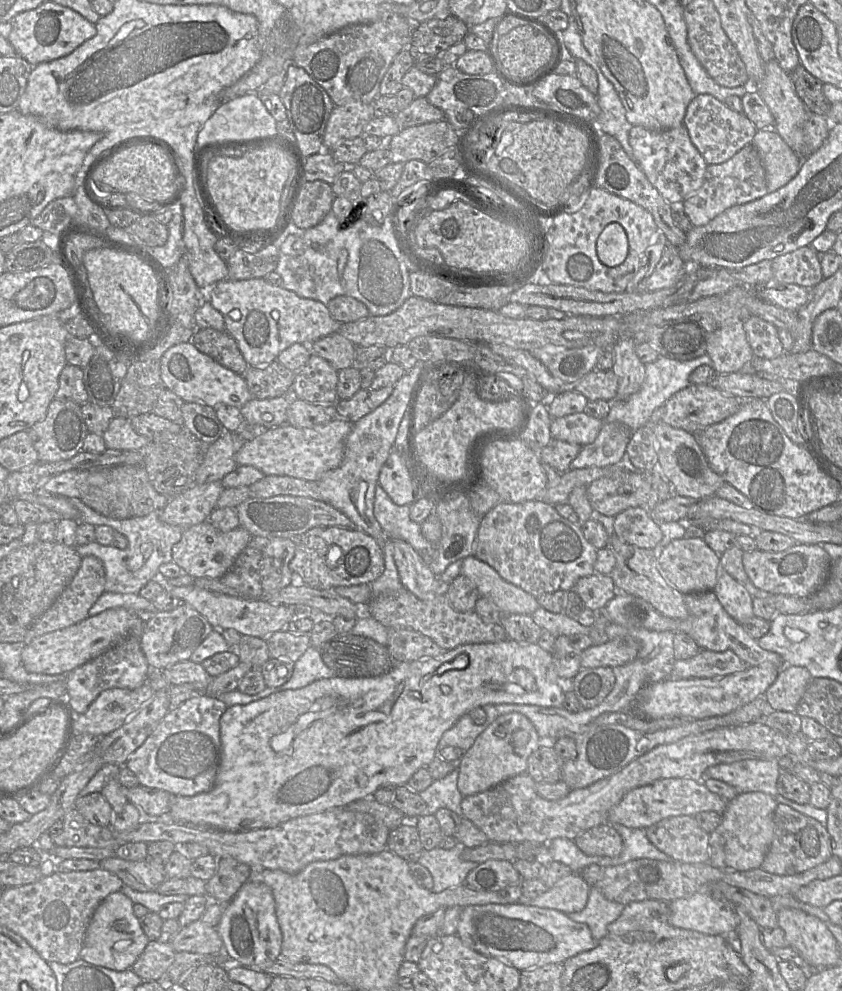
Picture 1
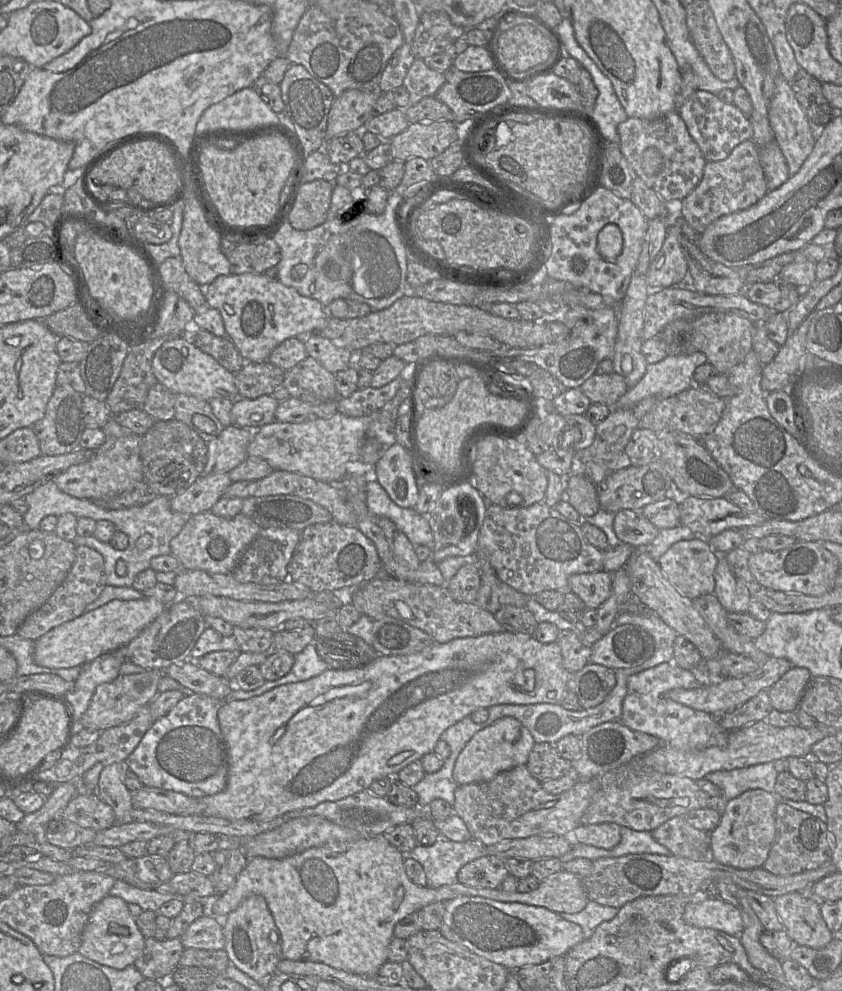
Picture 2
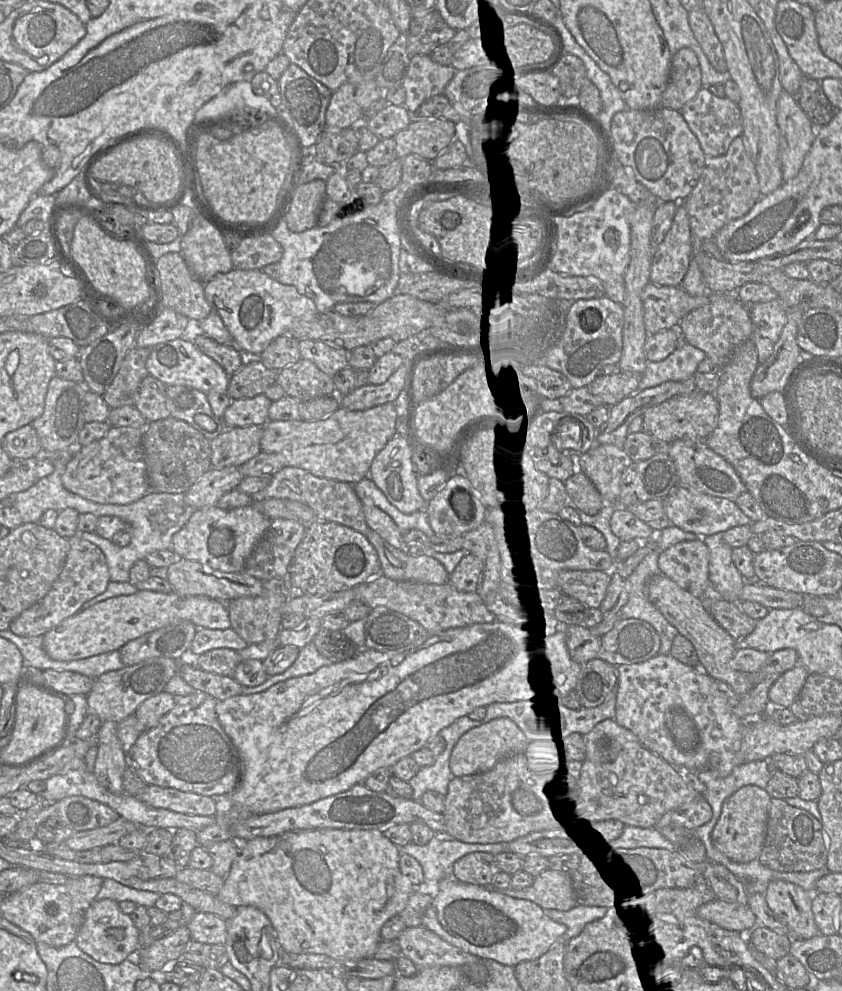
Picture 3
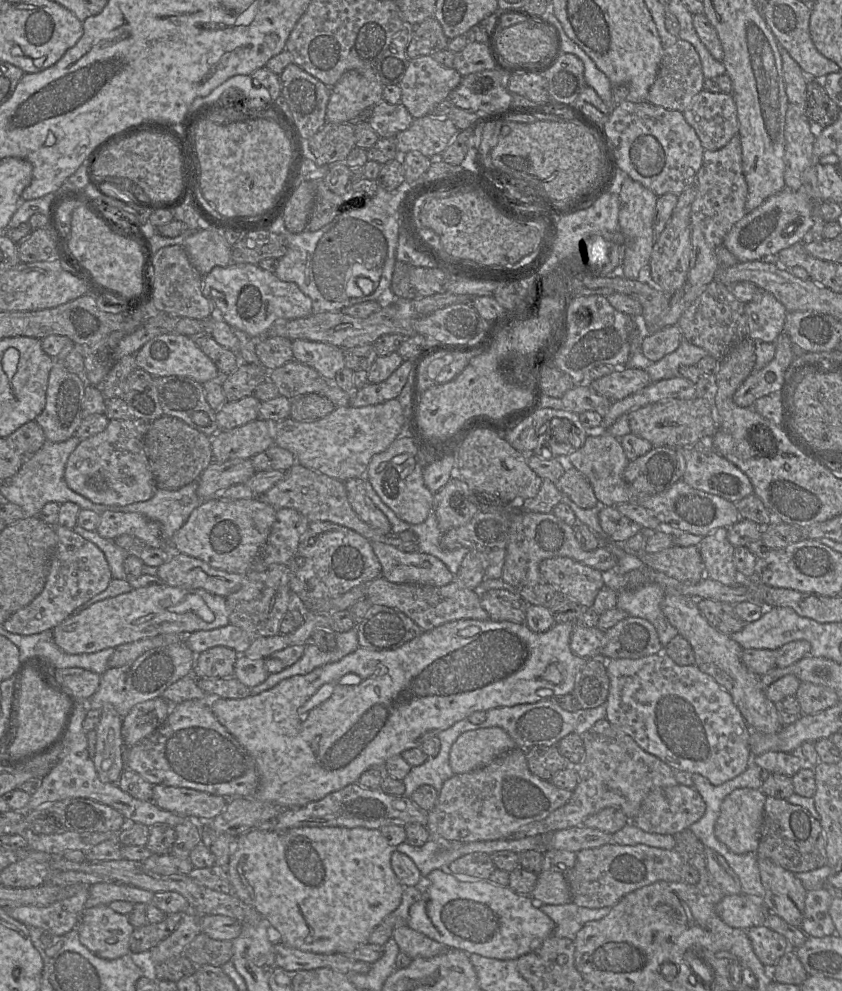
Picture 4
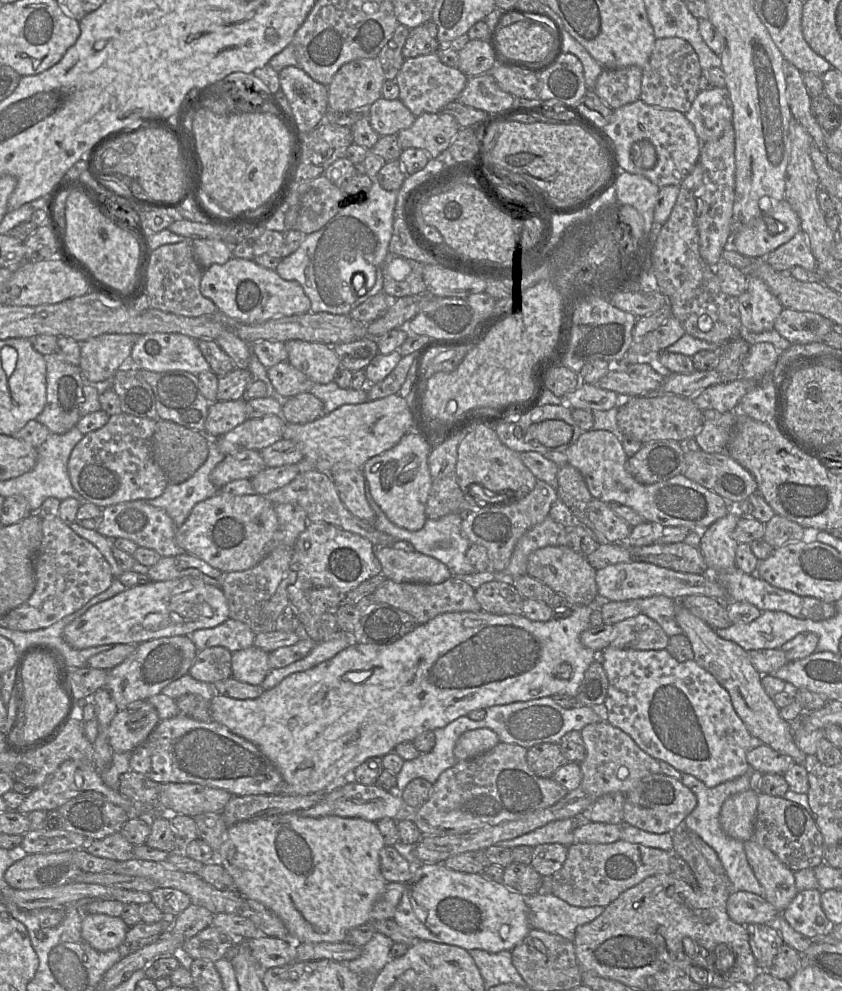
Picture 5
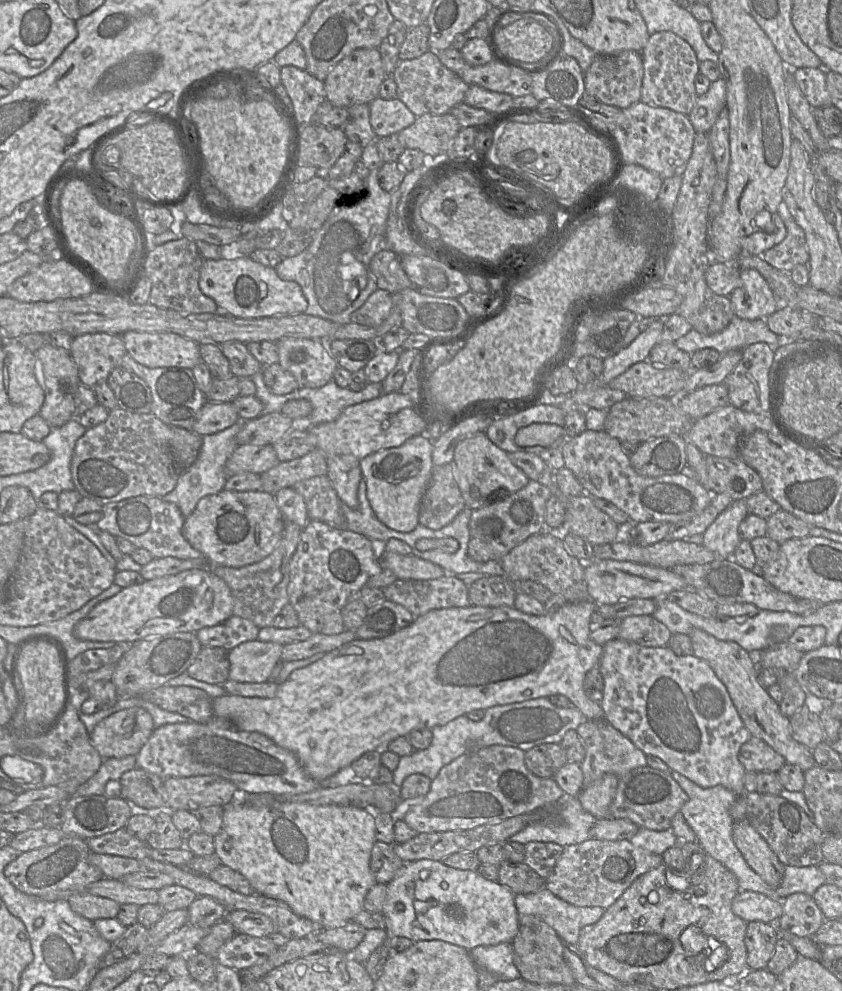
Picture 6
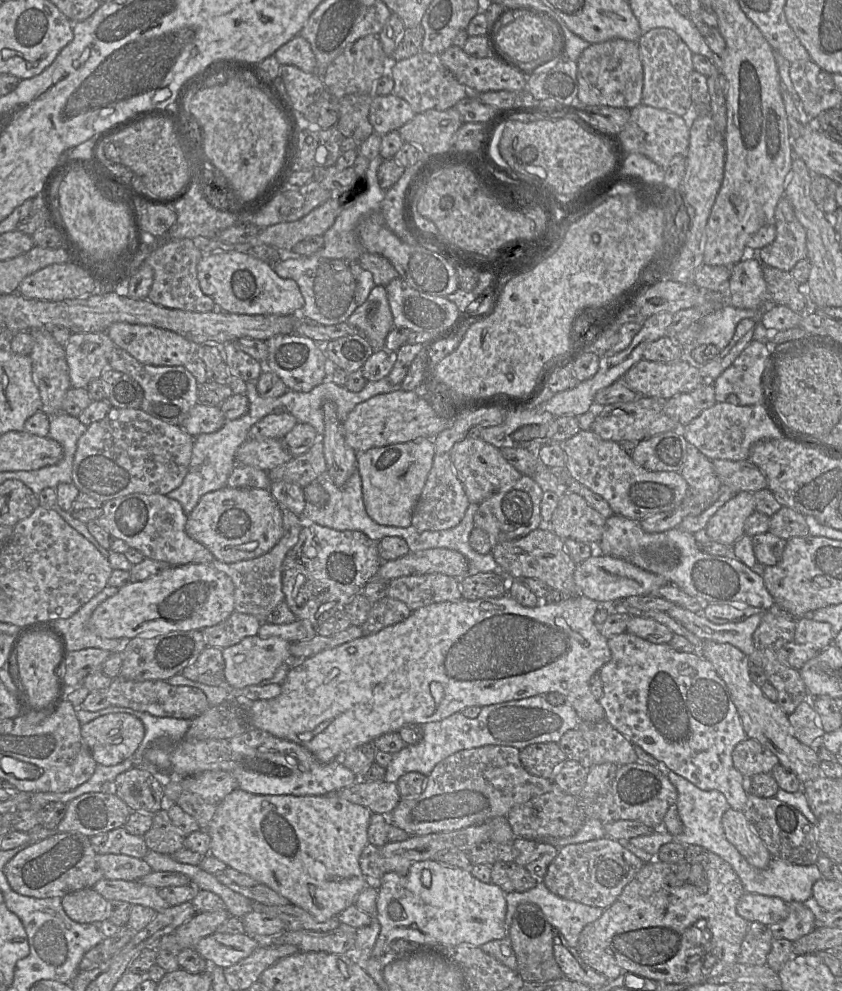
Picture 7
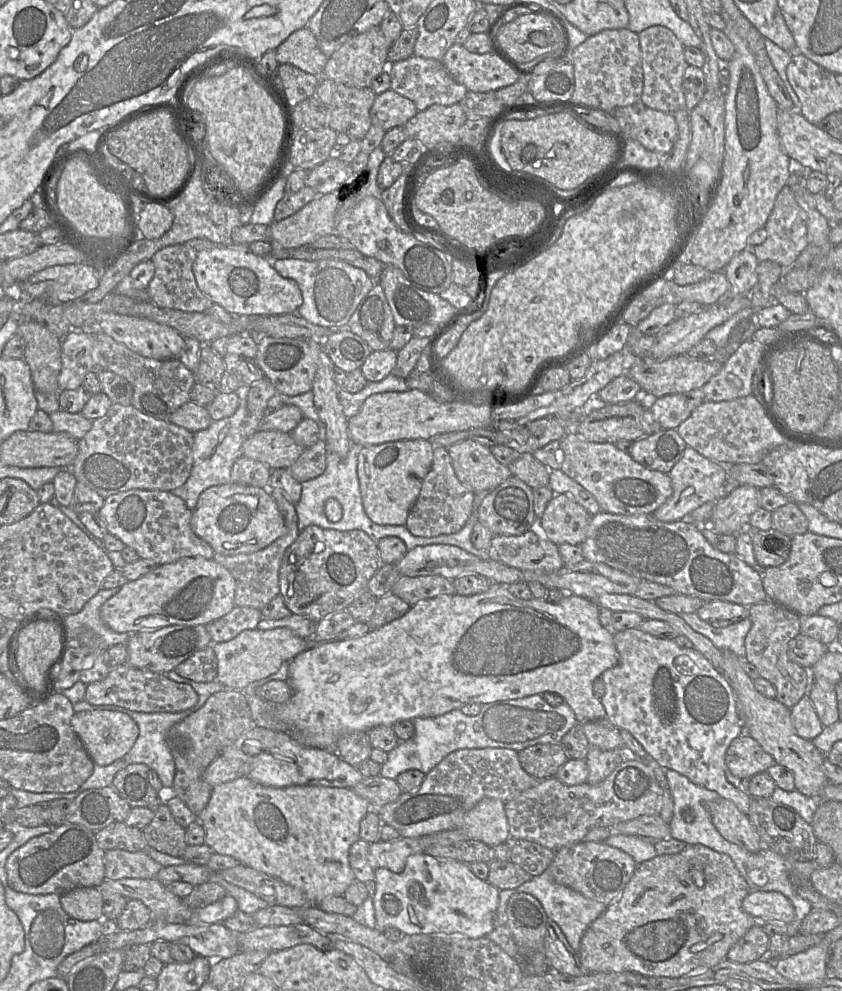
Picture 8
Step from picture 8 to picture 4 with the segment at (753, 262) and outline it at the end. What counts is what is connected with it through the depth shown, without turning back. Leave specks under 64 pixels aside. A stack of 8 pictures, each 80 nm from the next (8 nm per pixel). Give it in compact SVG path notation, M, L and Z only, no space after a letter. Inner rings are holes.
M766 291L744 305L747 317L747 337L753 341L775 343L783 333L788 311L783 304Z

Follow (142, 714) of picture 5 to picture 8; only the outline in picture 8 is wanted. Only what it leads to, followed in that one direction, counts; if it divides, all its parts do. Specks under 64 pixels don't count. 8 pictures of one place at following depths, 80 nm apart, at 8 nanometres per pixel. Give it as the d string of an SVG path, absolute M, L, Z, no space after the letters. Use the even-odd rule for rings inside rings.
M86 710L74 713L71 726L94 764L100 766L108 766L125 756L139 735L138 725L130 716L112 710Z

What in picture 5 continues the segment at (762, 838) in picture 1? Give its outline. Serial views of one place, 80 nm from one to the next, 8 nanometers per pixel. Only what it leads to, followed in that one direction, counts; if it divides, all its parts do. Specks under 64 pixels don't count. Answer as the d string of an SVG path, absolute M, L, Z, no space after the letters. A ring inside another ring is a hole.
M749 789L730 796L720 812L720 825L729 837L742 842L753 839L759 792Z

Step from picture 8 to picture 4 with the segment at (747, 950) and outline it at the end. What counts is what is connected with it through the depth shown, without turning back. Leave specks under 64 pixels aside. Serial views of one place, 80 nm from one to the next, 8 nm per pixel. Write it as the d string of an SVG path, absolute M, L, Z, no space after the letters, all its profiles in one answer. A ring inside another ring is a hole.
M765 925L751 927L746 932L755 954L768 969L792 948L783 935Z

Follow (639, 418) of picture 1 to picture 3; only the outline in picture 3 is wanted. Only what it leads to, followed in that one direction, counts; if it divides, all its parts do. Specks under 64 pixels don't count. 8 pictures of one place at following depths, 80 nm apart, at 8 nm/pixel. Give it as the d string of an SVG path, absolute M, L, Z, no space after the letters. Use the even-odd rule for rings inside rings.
M682 342L668 357L661 361L646 361L638 390L644 390L667 381L690 382L698 364L706 353L687 342Z

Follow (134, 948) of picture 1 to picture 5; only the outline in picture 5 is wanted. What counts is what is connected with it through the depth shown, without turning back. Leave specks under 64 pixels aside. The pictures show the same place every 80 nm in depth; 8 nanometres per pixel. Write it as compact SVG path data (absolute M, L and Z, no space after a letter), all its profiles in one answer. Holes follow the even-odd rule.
M85 912L81 935L93 949L107 952L123 943L129 928L121 917Z

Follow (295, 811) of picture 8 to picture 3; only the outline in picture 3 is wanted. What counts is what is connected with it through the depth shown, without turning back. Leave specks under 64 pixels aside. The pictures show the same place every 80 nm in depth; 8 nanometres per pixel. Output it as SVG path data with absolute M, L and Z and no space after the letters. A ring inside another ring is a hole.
M312 829L288 831L270 837L256 837L240 843L240 850L234 859L224 886L217 895L223 902L234 907L254 906L260 909L271 921L277 932L278 940L285 954L319 954L336 960L362 960L372 958L378 944L382 941L382 926L392 917L397 916L407 905L414 885L403 875L399 868L399 848L388 840L379 830Z

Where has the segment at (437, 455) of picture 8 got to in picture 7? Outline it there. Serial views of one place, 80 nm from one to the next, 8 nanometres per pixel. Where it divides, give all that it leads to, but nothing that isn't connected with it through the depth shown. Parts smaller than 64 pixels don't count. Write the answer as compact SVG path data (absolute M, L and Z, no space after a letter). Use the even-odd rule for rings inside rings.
M435 454L431 470L414 508L411 526L419 533L451 529L460 523L469 503L464 487L455 474L449 454Z

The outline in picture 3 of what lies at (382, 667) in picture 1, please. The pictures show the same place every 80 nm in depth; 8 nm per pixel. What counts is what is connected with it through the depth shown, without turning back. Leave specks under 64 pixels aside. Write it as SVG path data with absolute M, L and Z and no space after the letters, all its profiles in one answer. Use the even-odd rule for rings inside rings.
M321 628L312 642L321 655L331 659L331 664L353 658L362 650L344 635L343 630L328 631Z

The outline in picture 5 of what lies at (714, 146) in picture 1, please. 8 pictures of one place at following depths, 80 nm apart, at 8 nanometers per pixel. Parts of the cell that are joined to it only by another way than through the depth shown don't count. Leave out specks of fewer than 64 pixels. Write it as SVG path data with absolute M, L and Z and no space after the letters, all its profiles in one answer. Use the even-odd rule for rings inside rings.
M714 87L711 90L699 91L691 108L685 113L701 143L719 138L724 130L732 124L732 115L733 106L726 87Z

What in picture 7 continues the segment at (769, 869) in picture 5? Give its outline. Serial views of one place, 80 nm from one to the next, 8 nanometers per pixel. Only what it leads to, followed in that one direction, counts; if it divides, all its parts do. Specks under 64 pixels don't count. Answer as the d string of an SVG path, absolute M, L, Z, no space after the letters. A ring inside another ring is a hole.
M729 808L722 816L722 826L726 839L750 865L759 869L769 865L772 856L761 838L751 828L743 811Z

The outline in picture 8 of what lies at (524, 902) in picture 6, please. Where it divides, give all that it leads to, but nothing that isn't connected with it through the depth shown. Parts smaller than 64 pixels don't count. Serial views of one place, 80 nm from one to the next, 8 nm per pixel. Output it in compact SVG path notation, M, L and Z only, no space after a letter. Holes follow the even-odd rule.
M546 869L542 874L531 877L530 880L513 889L502 889L499 892L499 904L494 917L494 925L507 923L506 908L509 898L516 893L528 893L534 896L542 905L547 917L558 924L565 935L569 945L578 952L582 935L593 922L606 909L607 905L587 898L579 892L556 883L550 872Z

